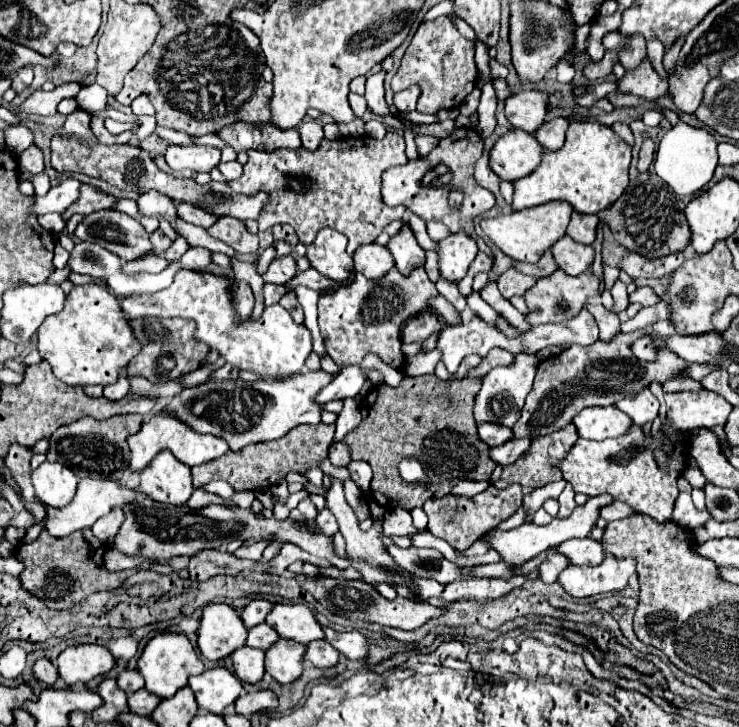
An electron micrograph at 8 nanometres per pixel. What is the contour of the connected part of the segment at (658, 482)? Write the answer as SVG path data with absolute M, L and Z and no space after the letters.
M630 428L626 436L610 438L602 442L594 440L578 440L578 444L568 452L568 456L562 460L562 474L564 480L568 480L576 492L598 496L598 494L610 494L612 498L626 502L634 510L654 516L658 522L666 522L672 518L674 500L678 496L676 480L682 474L686 466L686 450L682 440L672 440L666 436L666 448L670 454L670 464L666 470L658 468L652 452L660 442L654 440L654 436L642 434L642 428Z

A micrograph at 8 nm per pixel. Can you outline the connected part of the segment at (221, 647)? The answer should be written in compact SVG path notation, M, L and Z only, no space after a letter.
M208 604L200 618L198 648L204 658L220 660L230 656L236 648L244 646L246 628L228 604Z

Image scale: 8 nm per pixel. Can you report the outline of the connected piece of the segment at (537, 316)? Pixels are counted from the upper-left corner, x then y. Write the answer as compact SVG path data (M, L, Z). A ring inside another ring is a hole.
M556 270L554 274L540 278L528 292L526 292L526 304L528 304L528 314L526 320L534 328L538 324L556 324L556 322L566 322L578 316L578 312L588 304L588 300L596 298L600 292L600 280L594 272L584 272L580 276L570 276L564 270Z

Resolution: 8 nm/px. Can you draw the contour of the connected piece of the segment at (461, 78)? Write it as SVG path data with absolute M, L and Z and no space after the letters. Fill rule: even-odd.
M440 16L432 22L422 22L416 30L402 64L392 78L392 90L404 90L412 84L422 88L418 98L418 110L424 114L434 114L440 108L458 108L466 94L474 88L478 80L478 70L474 62L474 42L460 36L448 16ZM438 60L446 60L438 64Z

